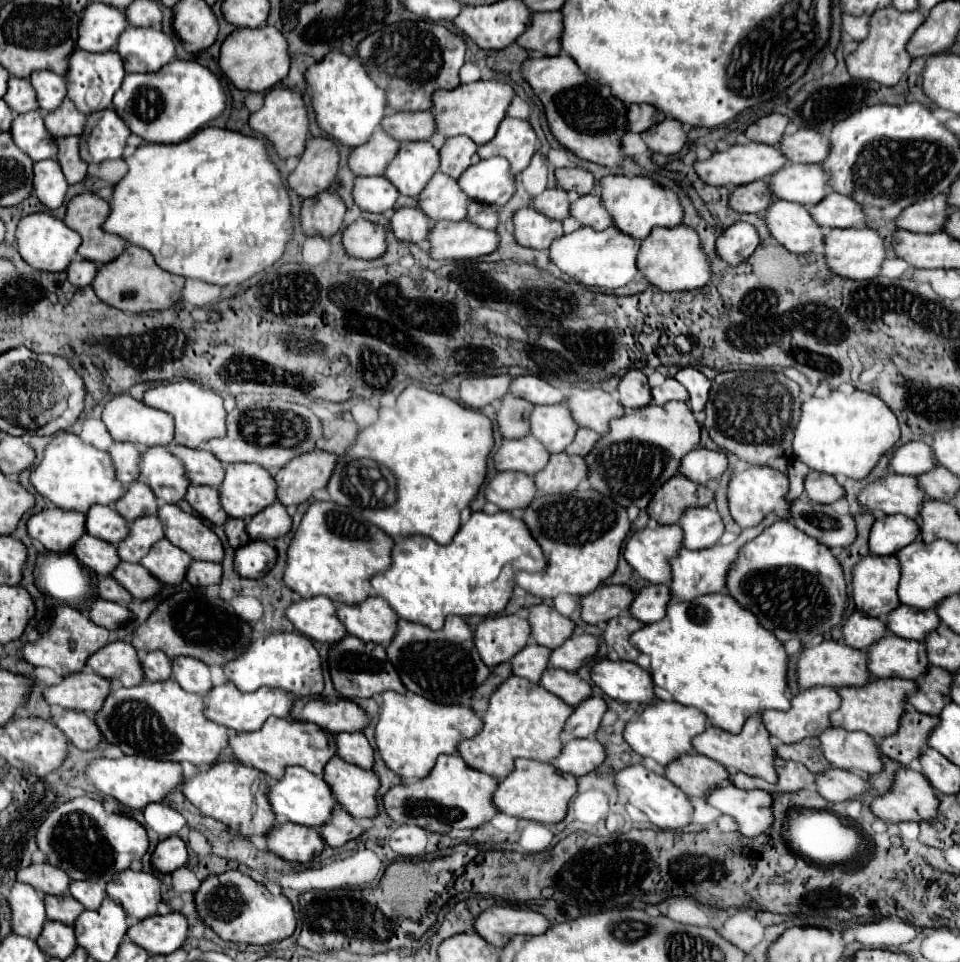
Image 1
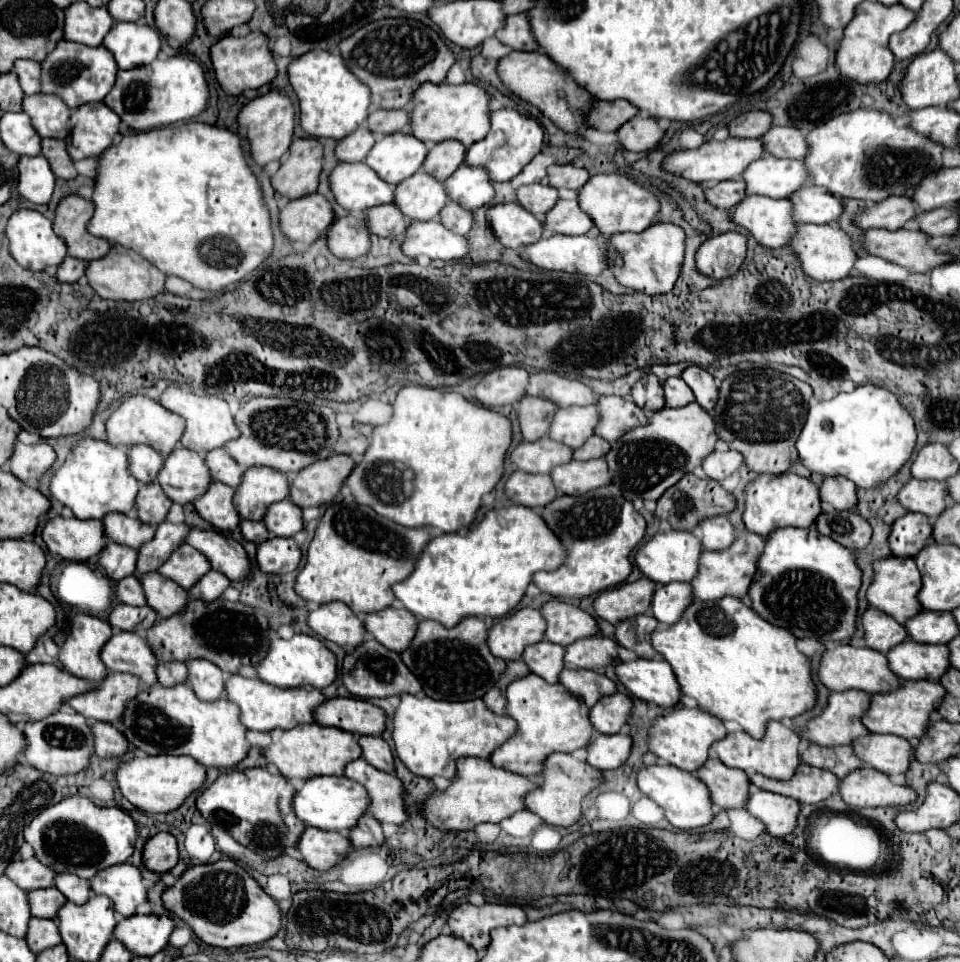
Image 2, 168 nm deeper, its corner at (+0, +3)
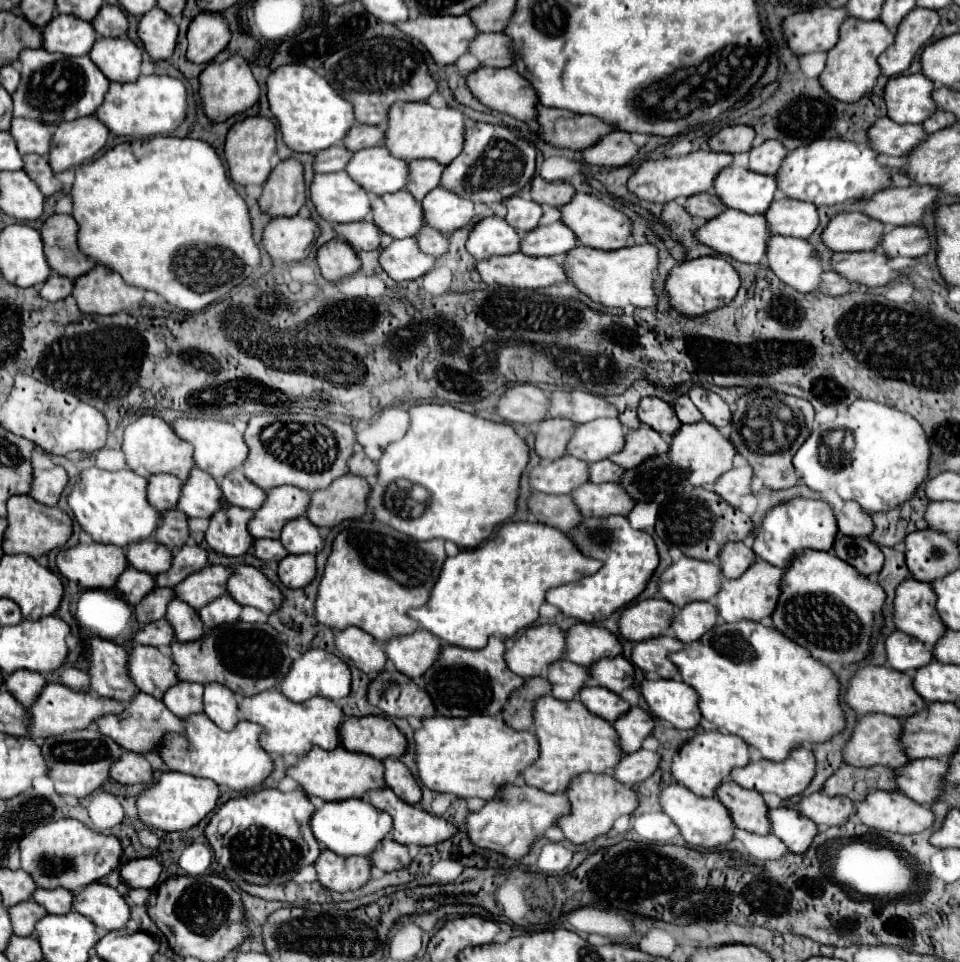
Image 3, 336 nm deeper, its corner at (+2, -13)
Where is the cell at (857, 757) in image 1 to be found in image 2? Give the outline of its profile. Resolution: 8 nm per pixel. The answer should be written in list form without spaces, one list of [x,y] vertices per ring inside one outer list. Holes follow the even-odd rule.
[[[868,734],[854,740],[852,746],[866,764],[874,766],[880,772],[886,772],[888,776],[906,774],[910,770],[910,762],[914,760],[912,742],[900,736]]]

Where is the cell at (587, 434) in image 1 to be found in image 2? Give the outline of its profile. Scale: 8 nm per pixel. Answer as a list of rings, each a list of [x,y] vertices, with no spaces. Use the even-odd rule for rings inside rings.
[[[592,436],[590,440],[586,440],[586,444],[582,448],[578,448],[574,452],[574,460],[594,460],[594,458],[604,458],[610,452],[610,444],[606,440],[602,440],[600,436]]]

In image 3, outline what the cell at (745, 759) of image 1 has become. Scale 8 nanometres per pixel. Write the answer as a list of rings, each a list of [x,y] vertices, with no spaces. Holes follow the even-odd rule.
[[[798,746],[794,748],[788,758],[784,762],[768,762],[768,760],[752,760],[750,764],[746,764],[744,768],[732,768],[730,776],[736,784],[740,784],[742,788],[750,788],[756,790],[760,794],[778,794],[780,798],[792,798],[804,792],[804,788],[810,784],[812,776],[814,776],[814,754],[810,748],[806,746]]]

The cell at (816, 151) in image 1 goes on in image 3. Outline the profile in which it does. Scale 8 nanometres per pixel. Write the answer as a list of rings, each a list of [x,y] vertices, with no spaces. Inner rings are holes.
[[[766,140],[764,144],[752,148],[750,152],[750,170],[760,174],[776,174],[784,156],[788,154],[786,146],[778,140]]]

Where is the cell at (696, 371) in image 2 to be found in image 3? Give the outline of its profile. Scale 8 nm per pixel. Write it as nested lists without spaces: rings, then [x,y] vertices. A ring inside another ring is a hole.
[[[694,386],[694,388],[690,388],[688,396],[696,404],[696,408],[702,412],[704,420],[710,422],[712,426],[722,430],[730,424],[732,412],[730,412],[728,404],[718,394],[714,394],[712,390],[702,388],[702,386]]]

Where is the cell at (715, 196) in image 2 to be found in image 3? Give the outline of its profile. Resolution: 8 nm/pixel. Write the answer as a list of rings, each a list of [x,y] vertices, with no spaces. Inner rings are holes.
[[[704,192],[704,194],[690,196],[684,208],[686,208],[692,216],[698,216],[698,218],[702,218],[702,220],[712,220],[712,218],[716,218],[720,212],[726,210],[726,206],[722,204],[722,200],[720,200],[714,192]]]

